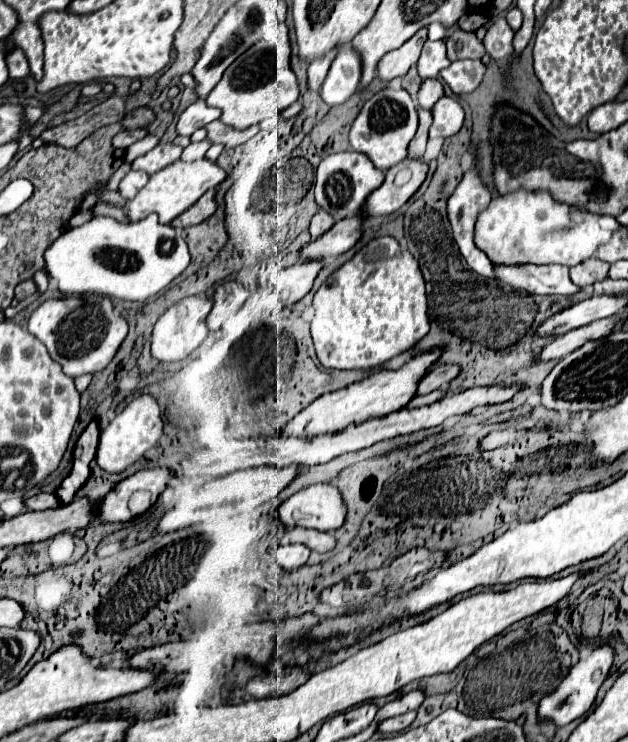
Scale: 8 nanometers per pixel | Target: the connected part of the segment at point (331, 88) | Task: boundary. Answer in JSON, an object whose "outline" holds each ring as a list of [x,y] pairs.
{"outline":[[[341,48],[323,86],[321,98],[329,106],[339,106],[349,100],[359,86],[361,78],[361,60],[351,48]]]}

